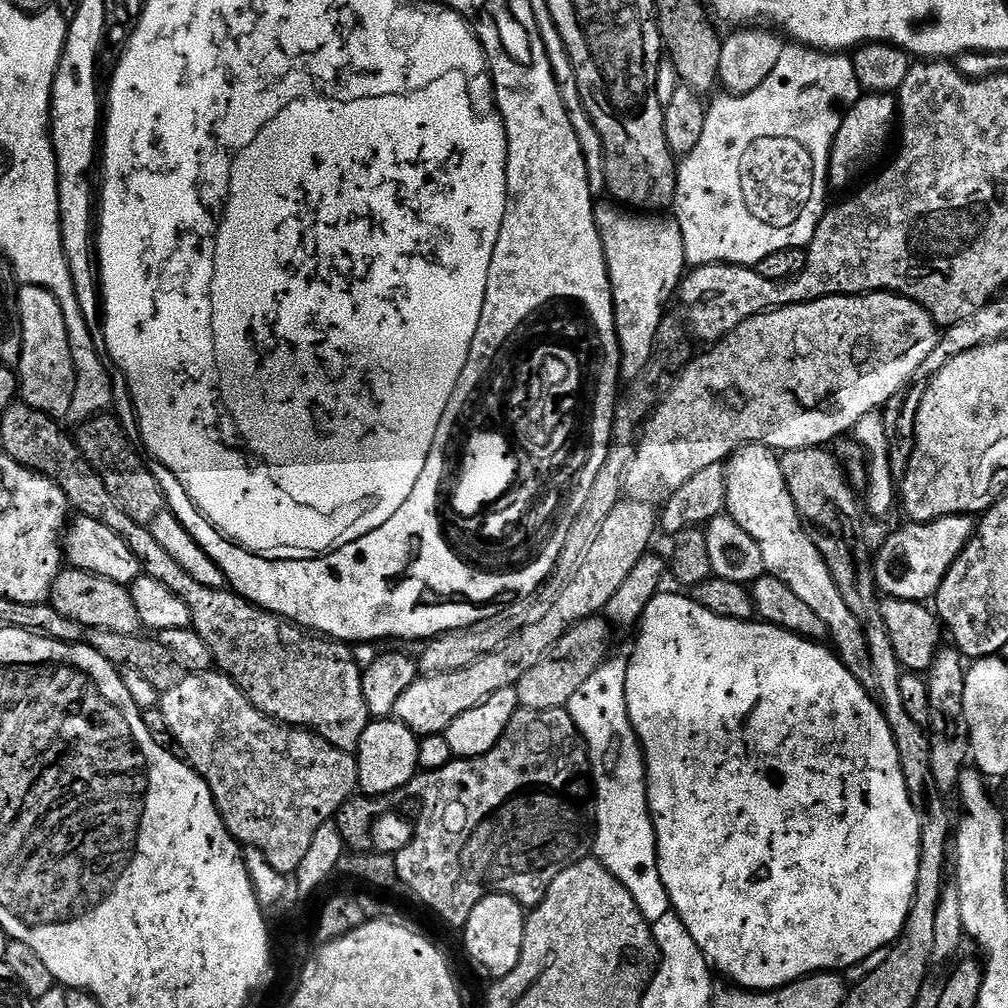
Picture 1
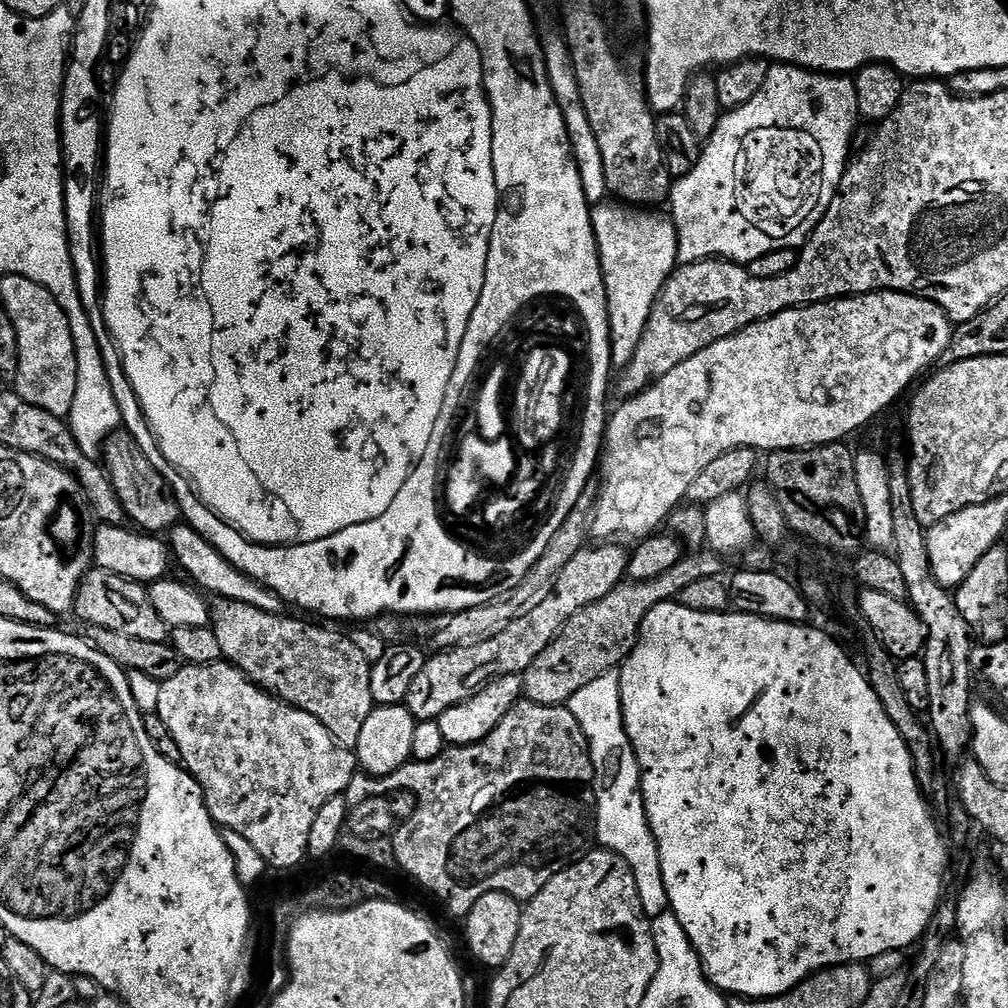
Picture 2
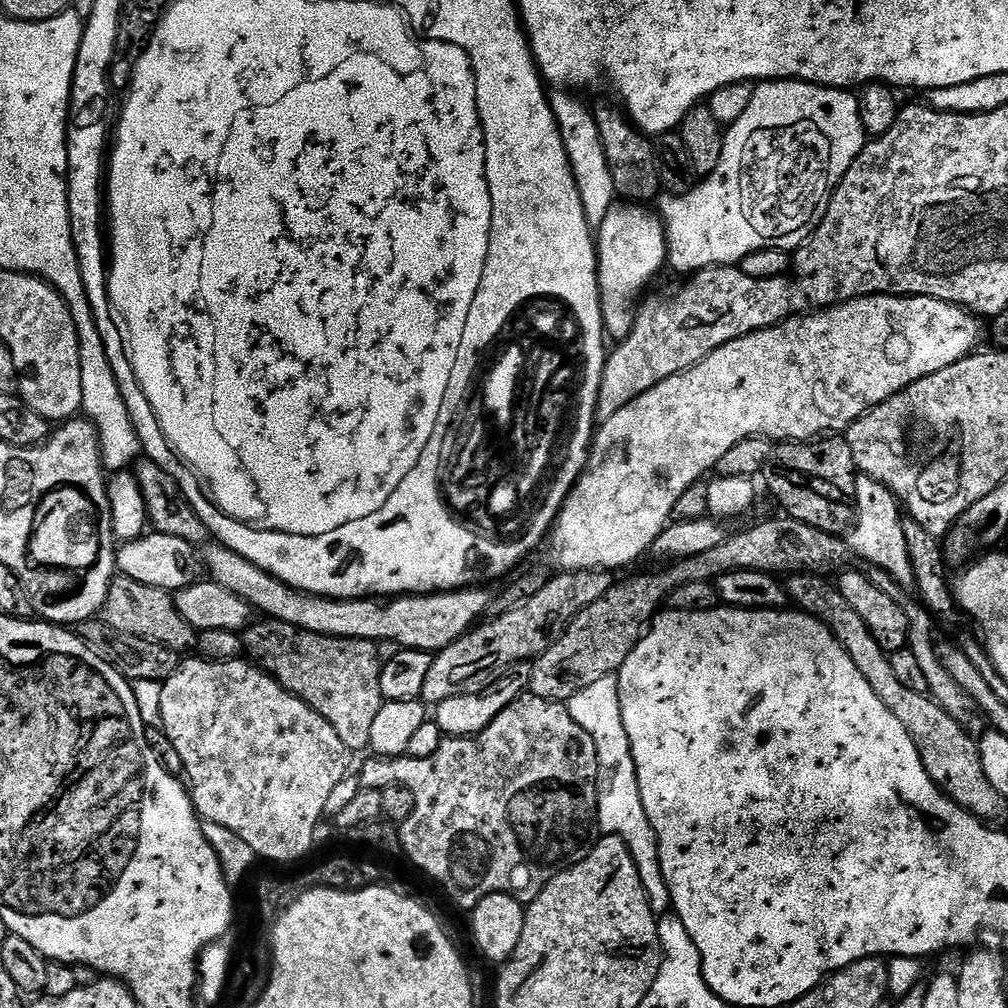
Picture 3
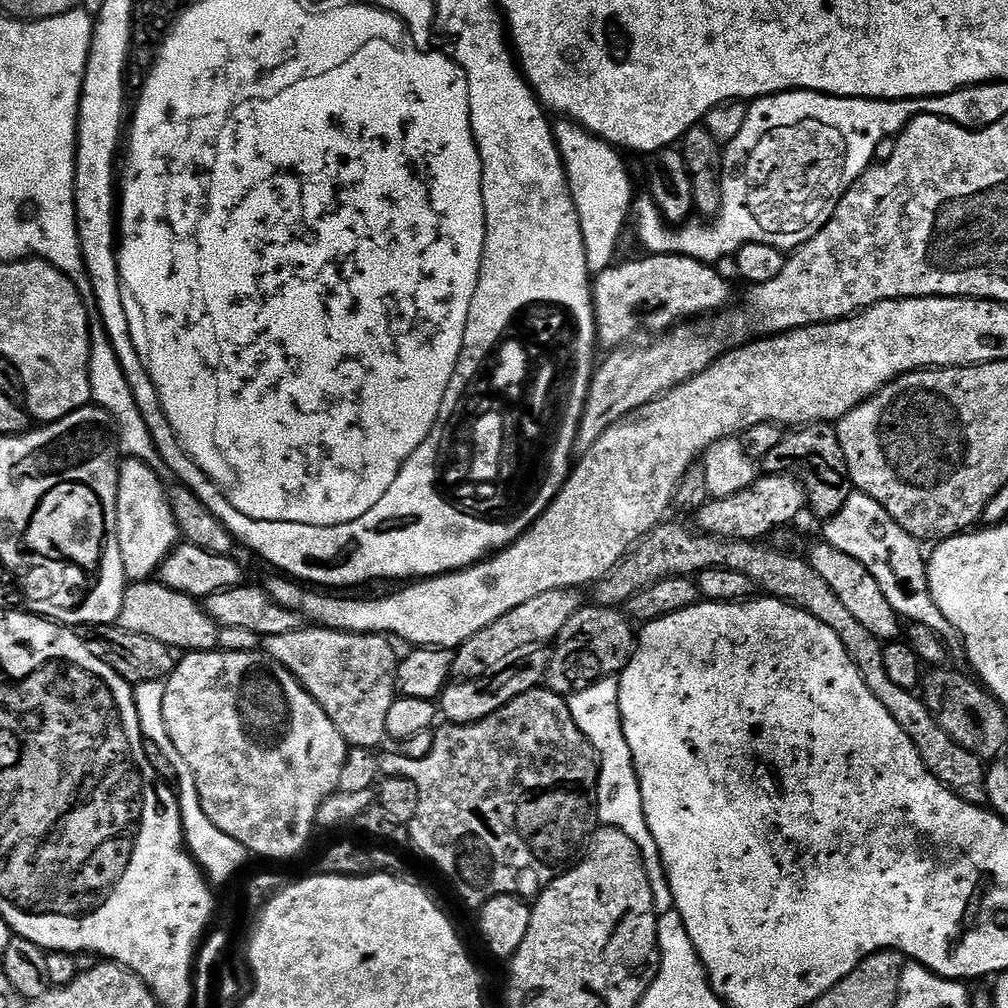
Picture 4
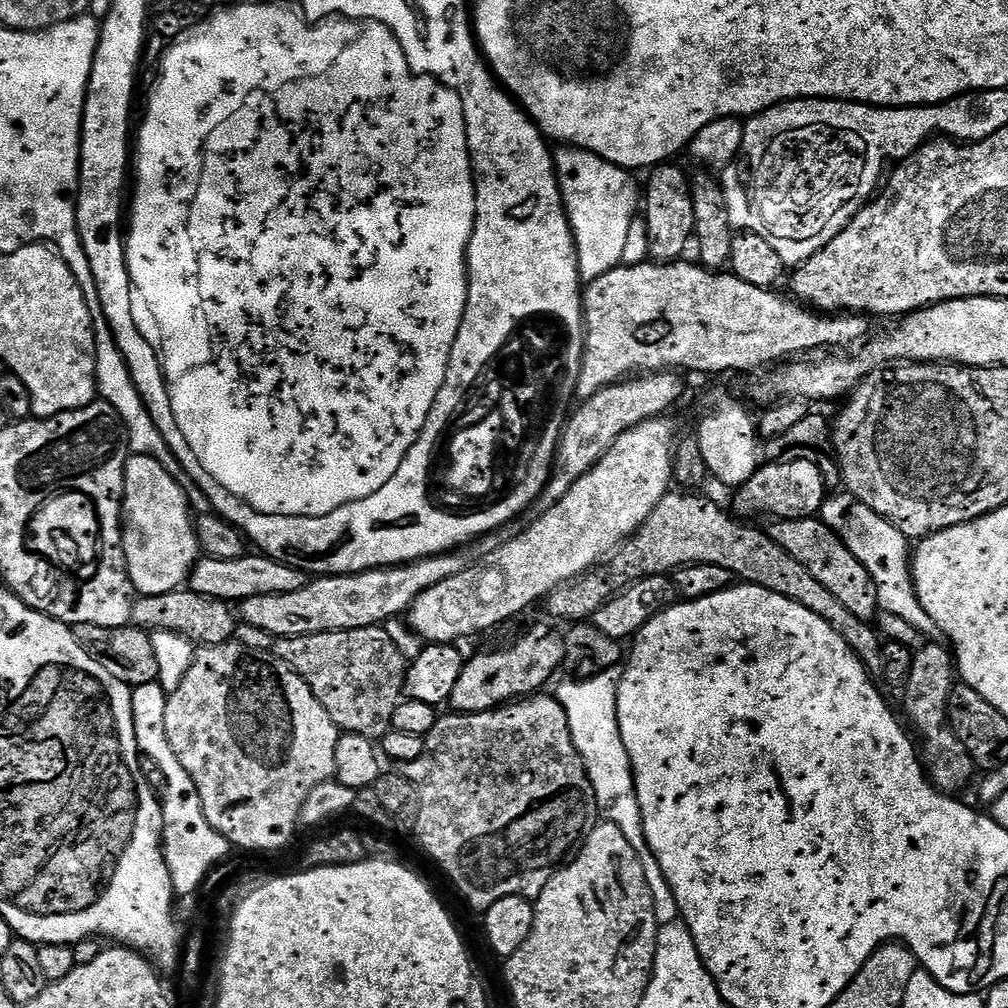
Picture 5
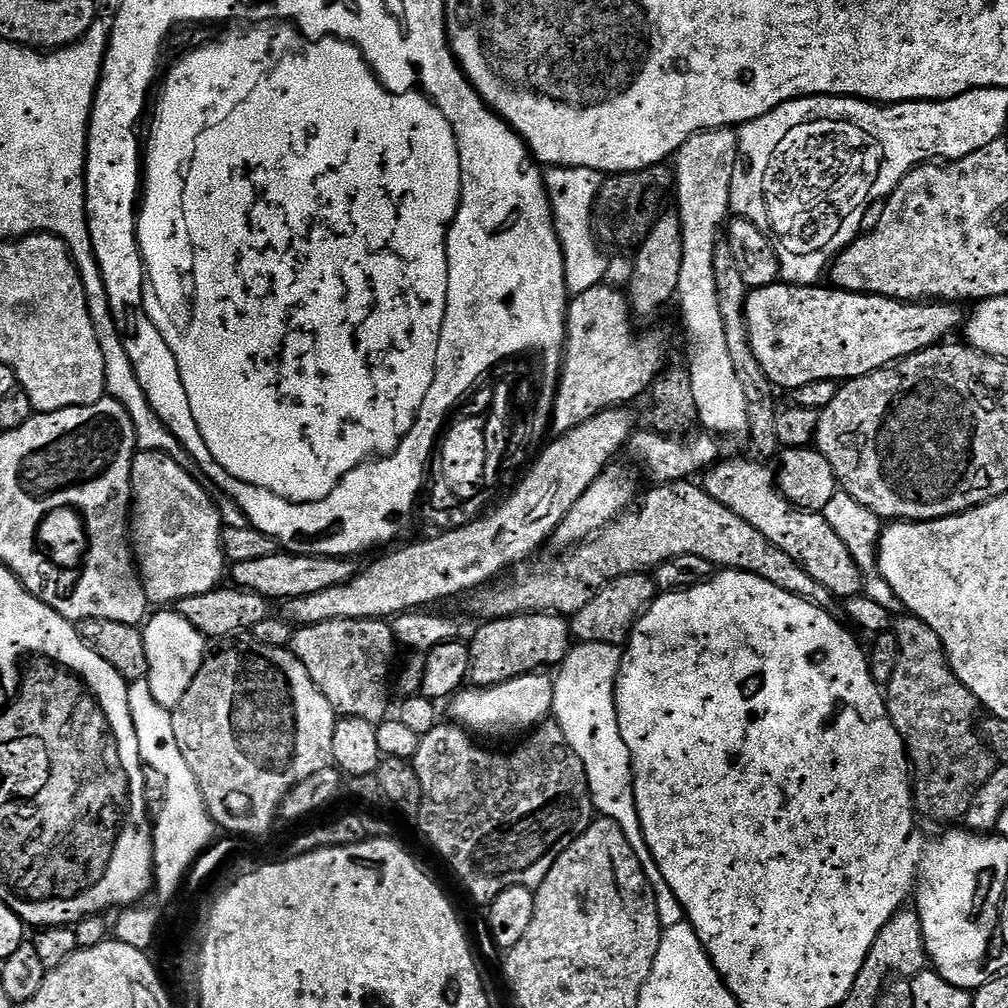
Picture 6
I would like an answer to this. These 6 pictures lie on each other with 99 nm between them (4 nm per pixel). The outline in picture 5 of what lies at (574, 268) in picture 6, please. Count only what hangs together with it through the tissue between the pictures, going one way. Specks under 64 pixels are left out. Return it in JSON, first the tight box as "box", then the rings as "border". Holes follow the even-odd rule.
{"box":[552,146,648,281],"border":[[[560,146],[555,149],[552,164],[556,167],[556,181],[562,194],[564,210],[568,215],[568,225],[572,228],[572,237],[576,243],[576,257],[581,281],[597,280],[621,264],[643,264],[648,256],[648,231],[646,222],[637,218],[642,204],[641,189],[636,189],[632,181],[633,173],[619,168],[614,162],[602,158],[587,148]]]}

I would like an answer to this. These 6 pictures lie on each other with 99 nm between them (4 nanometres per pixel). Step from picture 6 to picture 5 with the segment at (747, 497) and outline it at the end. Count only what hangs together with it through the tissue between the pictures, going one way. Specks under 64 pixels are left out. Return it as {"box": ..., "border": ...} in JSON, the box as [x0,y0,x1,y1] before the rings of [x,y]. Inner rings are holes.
{"box":[766,518,881,622],"border":[[[820,518],[807,520],[777,520],[773,519],[766,531],[770,539],[778,542],[794,562],[802,562],[850,614],[858,614],[858,618],[869,622],[877,619],[881,611],[878,600],[878,587],[870,576],[870,571],[847,549],[846,545],[823,523]]]}

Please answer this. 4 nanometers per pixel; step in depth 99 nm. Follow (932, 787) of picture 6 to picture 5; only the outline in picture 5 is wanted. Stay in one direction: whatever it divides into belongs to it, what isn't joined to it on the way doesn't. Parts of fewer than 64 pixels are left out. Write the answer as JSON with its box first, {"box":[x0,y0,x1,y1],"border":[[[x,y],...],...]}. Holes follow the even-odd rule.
{"box":[902,643,974,794],"border":[[[921,643],[912,653],[912,668],[902,684],[904,712],[909,720],[907,723],[916,727],[918,740],[920,735],[924,771],[940,791],[949,794],[959,793],[959,788],[964,788],[971,782],[972,772],[974,773],[970,754],[948,724],[948,699],[954,687],[953,660],[953,653],[943,643]]]}

